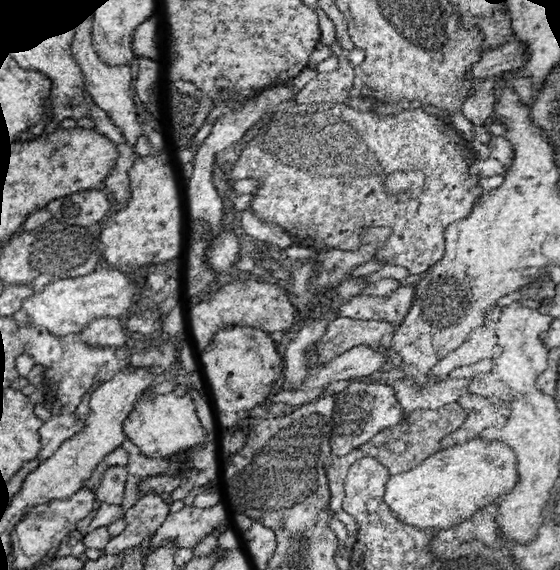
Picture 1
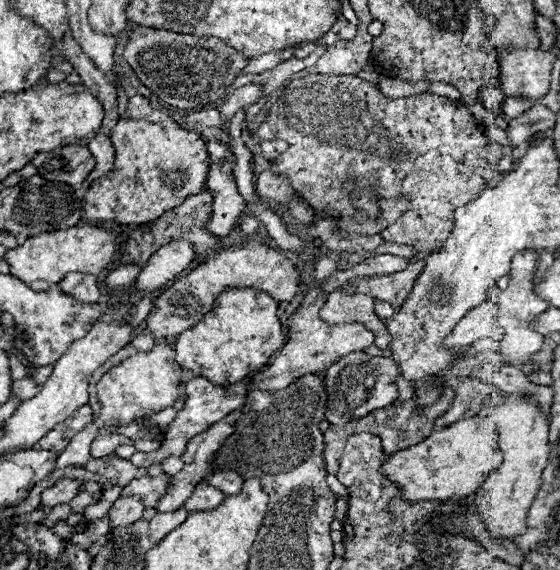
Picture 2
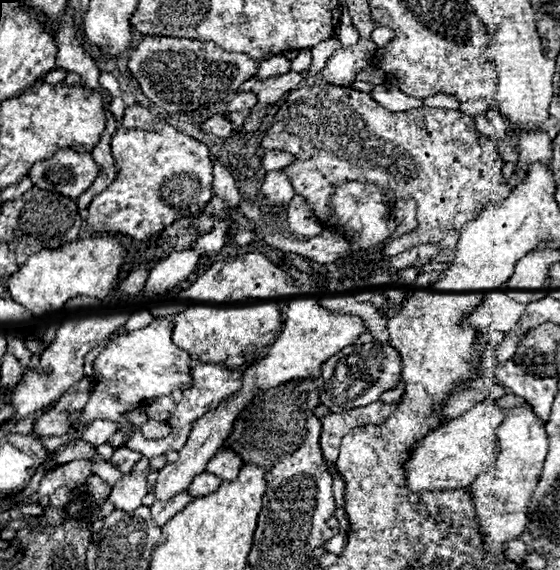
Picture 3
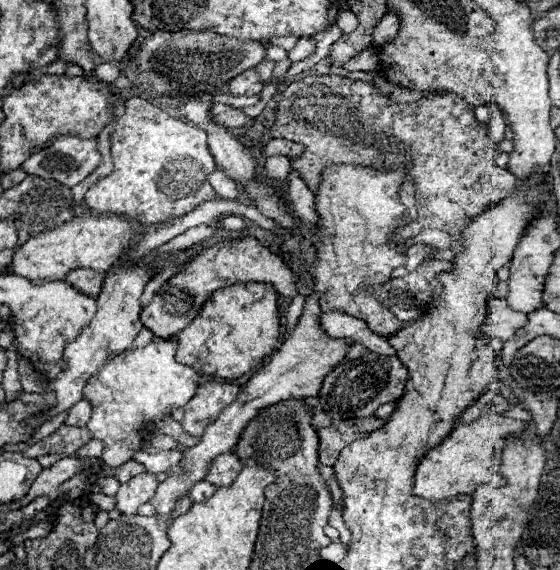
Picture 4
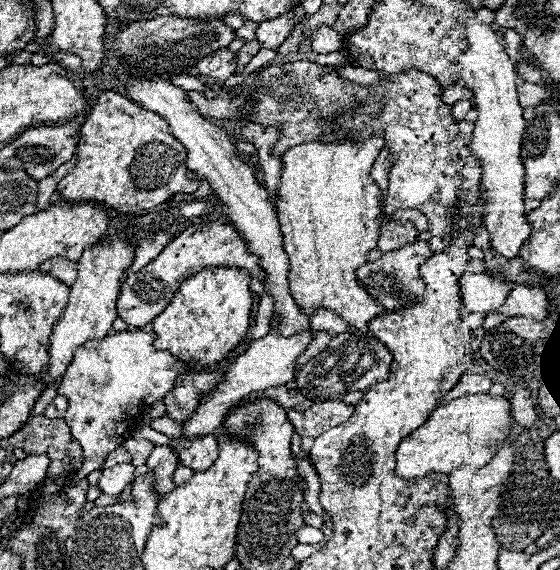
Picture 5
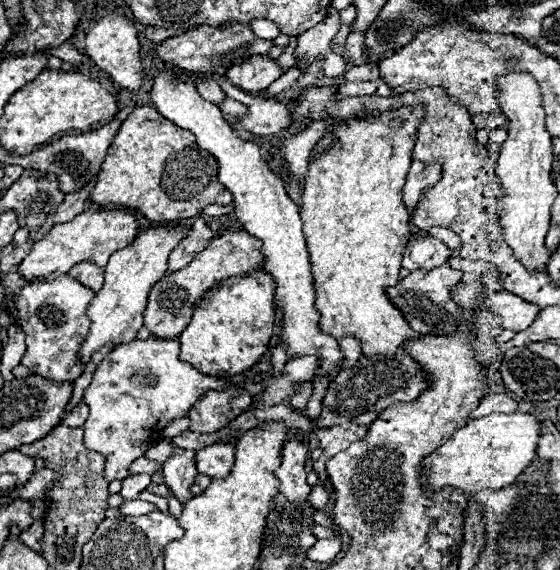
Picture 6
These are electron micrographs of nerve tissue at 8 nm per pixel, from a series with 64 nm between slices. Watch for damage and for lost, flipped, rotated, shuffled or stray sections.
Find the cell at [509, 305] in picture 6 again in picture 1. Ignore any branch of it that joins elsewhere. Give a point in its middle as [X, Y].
[482, 343]

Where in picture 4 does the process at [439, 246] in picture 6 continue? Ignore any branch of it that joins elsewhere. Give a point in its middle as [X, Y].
[416, 255]

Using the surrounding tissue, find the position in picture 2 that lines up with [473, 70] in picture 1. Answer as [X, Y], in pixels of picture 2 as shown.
[490, 52]

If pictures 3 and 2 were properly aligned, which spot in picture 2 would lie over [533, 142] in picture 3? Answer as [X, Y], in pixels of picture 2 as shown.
[532, 132]

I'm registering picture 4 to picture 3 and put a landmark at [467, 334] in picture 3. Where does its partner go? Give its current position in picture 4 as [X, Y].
[468, 344]

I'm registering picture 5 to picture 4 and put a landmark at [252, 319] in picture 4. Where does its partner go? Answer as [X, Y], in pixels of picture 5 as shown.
[227, 306]

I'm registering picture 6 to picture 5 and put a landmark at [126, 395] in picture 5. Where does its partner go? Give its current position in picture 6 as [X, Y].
[149, 406]

